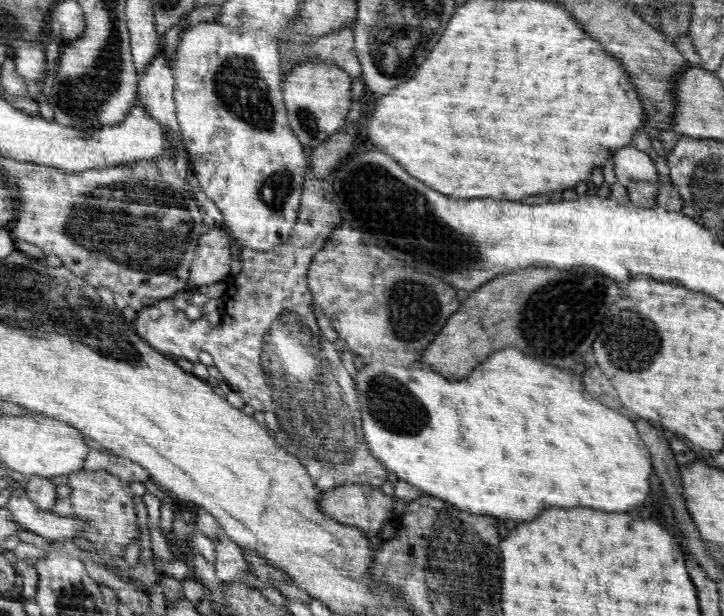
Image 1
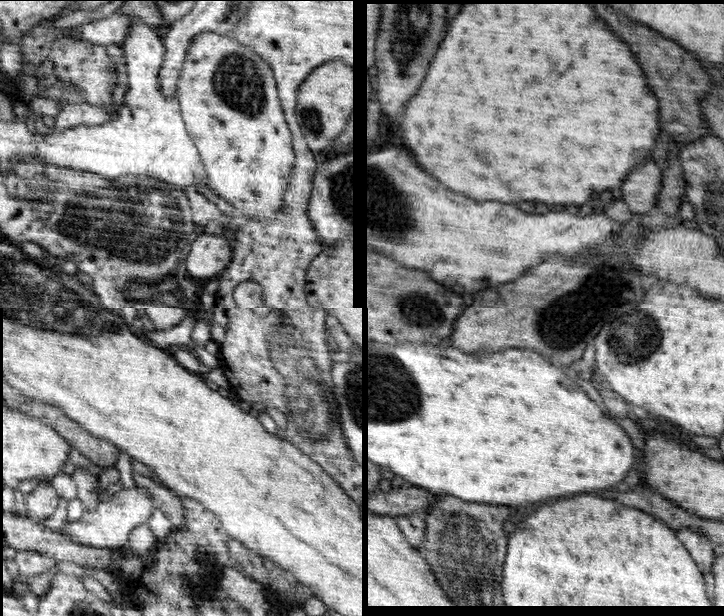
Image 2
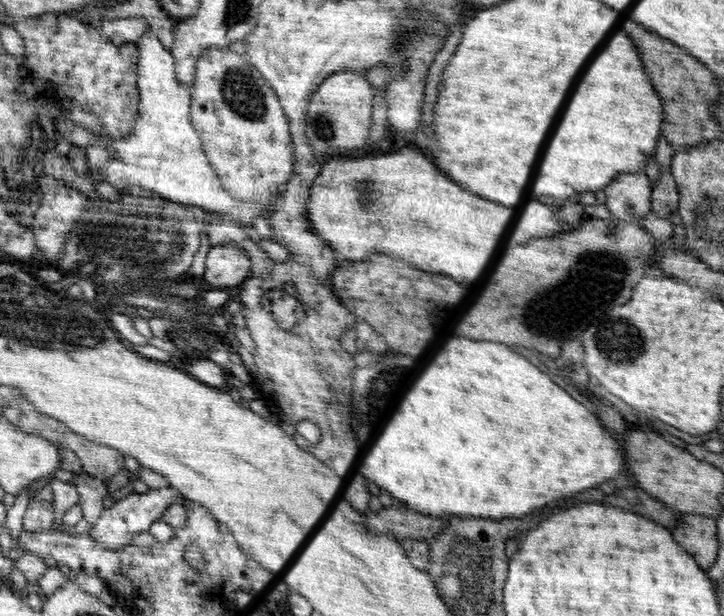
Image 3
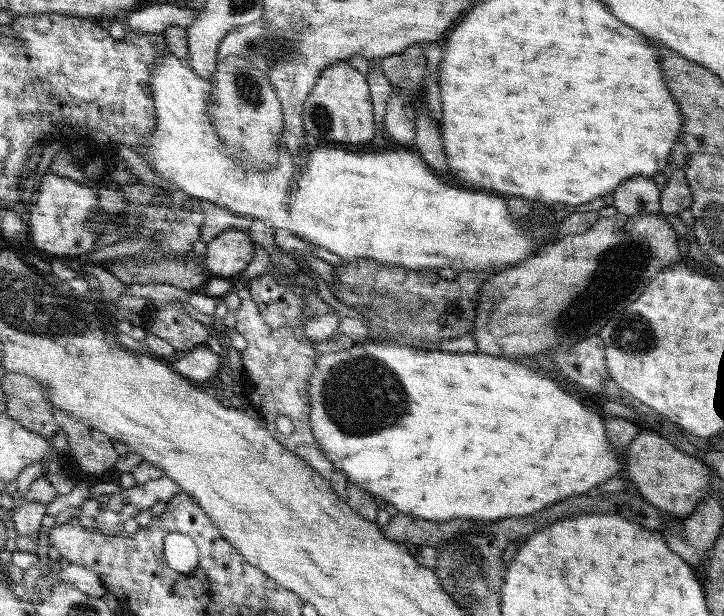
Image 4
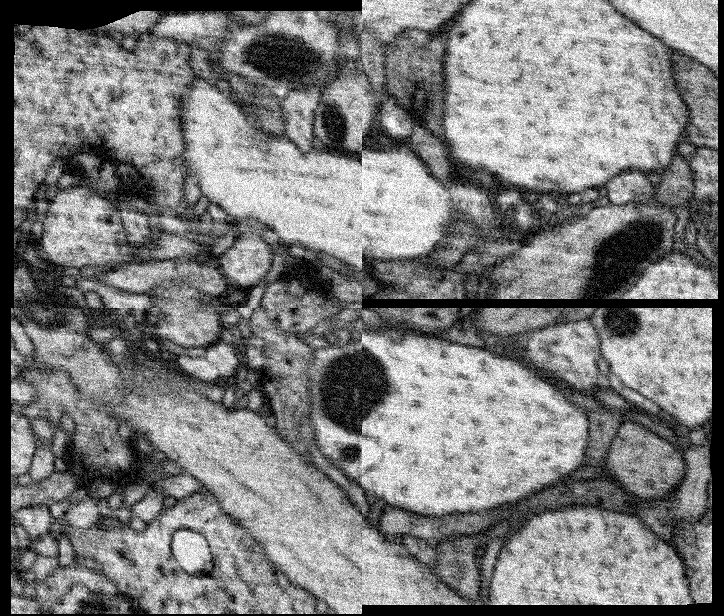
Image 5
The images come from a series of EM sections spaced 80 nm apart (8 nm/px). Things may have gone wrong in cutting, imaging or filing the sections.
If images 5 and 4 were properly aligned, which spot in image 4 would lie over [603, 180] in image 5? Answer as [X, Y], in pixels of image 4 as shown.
[610, 190]

